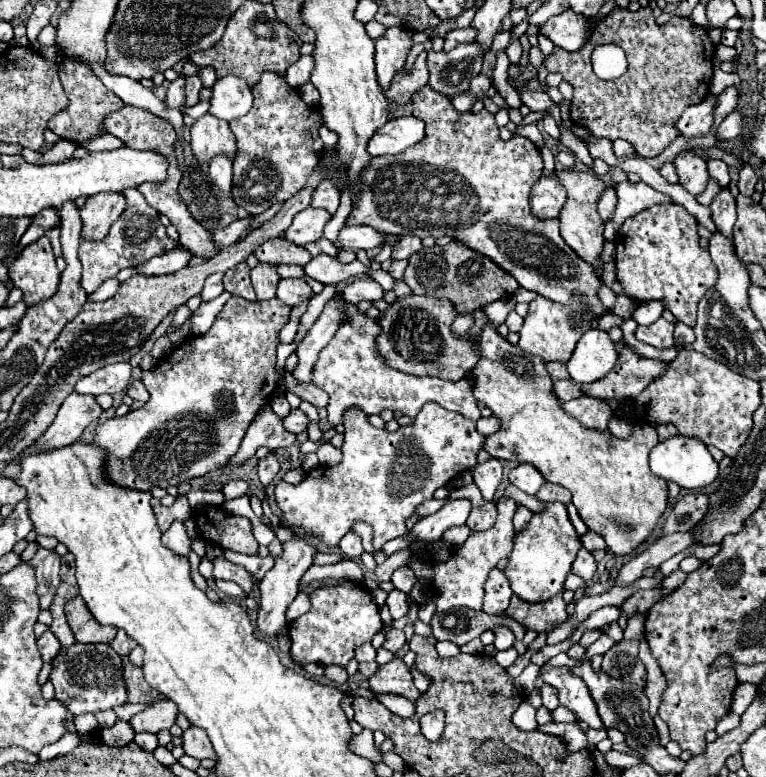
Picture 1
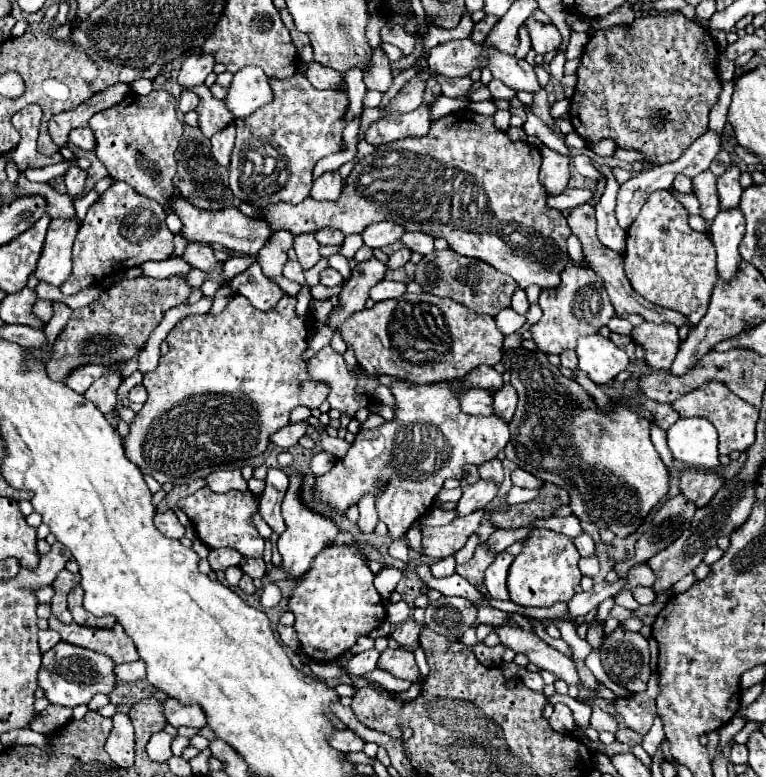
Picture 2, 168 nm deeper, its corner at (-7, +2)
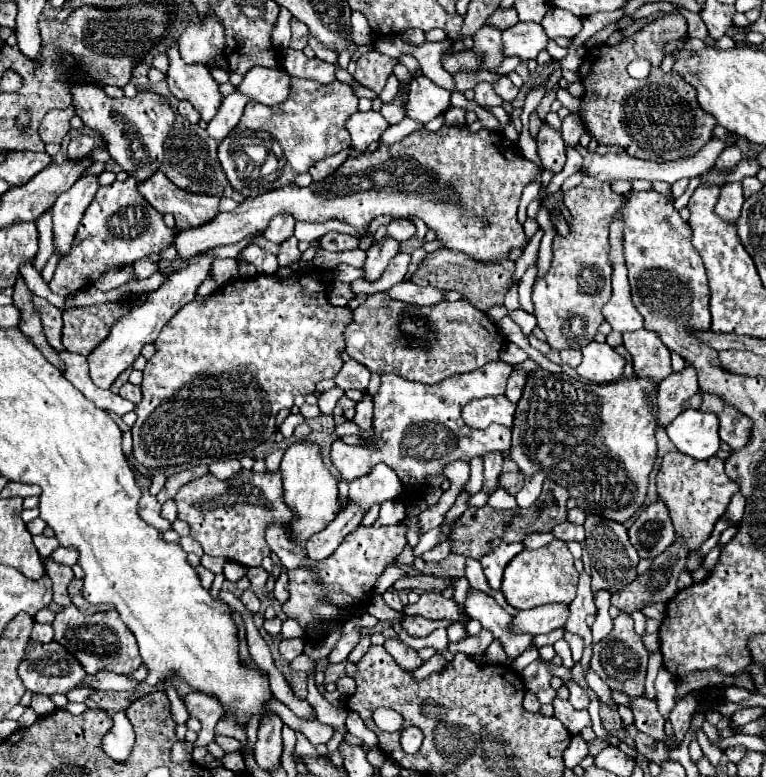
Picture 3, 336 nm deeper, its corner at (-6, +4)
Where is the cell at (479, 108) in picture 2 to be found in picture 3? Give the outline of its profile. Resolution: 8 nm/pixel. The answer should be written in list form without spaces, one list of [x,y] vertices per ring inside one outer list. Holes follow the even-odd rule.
[[[477,83],[475,87],[475,101],[483,107],[483,109],[493,109],[497,105],[501,105],[503,101],[495,95],[491,83]]]

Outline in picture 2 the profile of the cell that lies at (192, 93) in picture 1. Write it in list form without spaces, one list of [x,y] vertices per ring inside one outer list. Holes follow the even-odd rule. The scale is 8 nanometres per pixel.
[[[182,91],[182,95],[180,95],[180,101],[178,101],[178,109],[180,109],[182,113],[188,113],[188,111],[196,109],[196,105],[198,105],[198,99],[196,99],[196,95],[194,95],[192,91]]]

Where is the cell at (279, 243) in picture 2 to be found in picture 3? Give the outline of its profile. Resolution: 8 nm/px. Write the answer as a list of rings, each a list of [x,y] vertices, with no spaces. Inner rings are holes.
[[[277,215],[275,219],[271,219],[271,223],[265,229],[263,237],[271,243],[281,245],[289,237],[293,237],[293,225],[295,225],[295,219],[291,215]]]

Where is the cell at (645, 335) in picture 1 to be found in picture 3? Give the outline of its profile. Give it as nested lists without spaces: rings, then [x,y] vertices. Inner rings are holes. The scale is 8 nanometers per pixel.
[[[627,331],[623,333],[623,345],[633,357],[637,377],[649,377],[653,383],[659,383],[673,373],[671,351],[665,347],[659,335],[655,335],[655,331]]]

